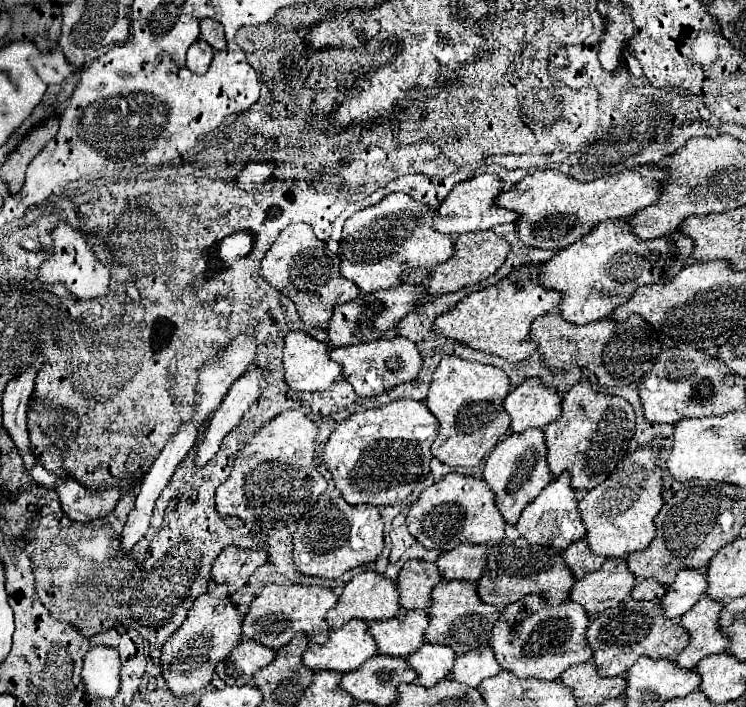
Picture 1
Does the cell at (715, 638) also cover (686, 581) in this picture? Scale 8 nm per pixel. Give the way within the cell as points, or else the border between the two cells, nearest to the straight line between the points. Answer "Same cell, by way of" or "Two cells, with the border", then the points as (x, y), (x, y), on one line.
Two cells, with the border (680, 620), (680, 618), (683, 615), (685, 615), (687, 611), (690, 611), (693, 608), (693, 605), (696, 605), (701, 600), (701, 597), (706, 594)

